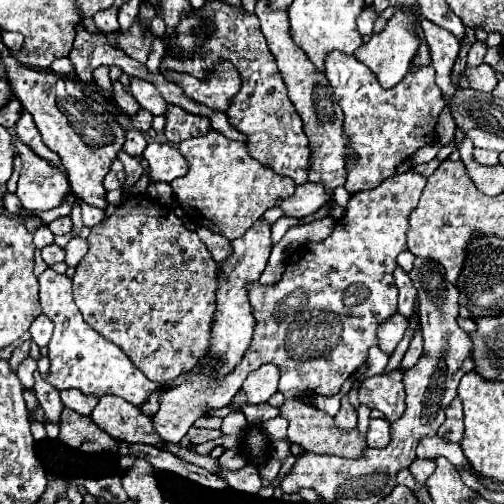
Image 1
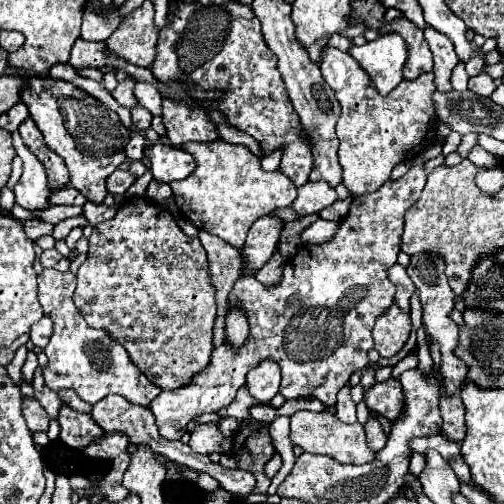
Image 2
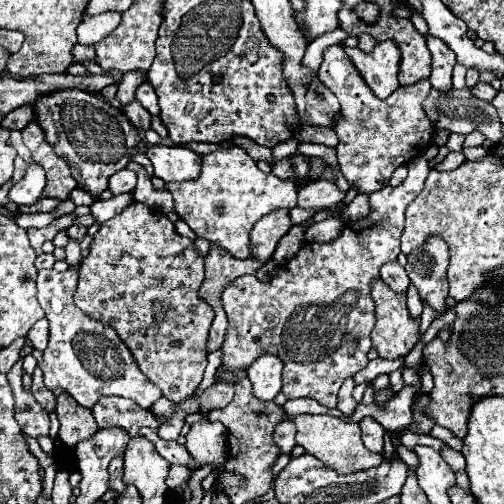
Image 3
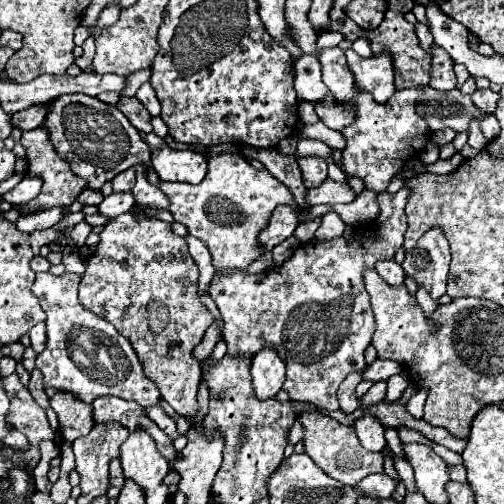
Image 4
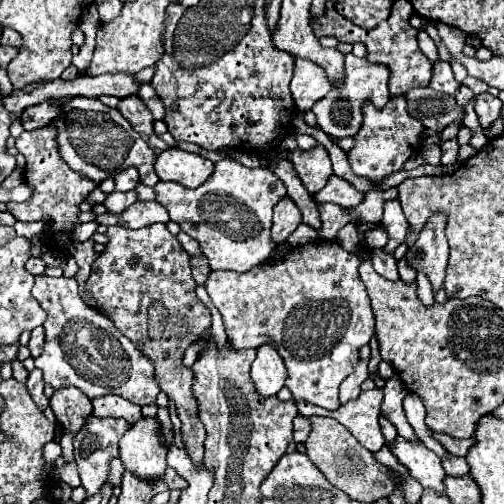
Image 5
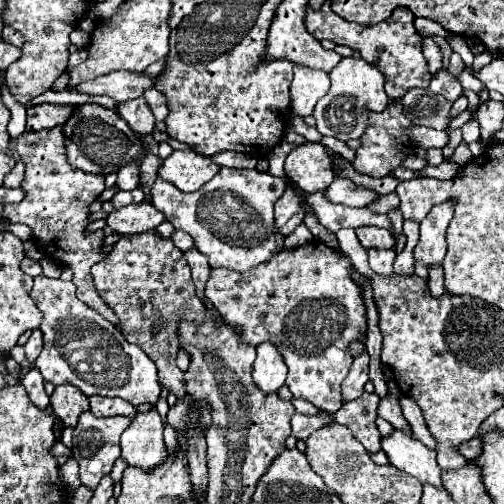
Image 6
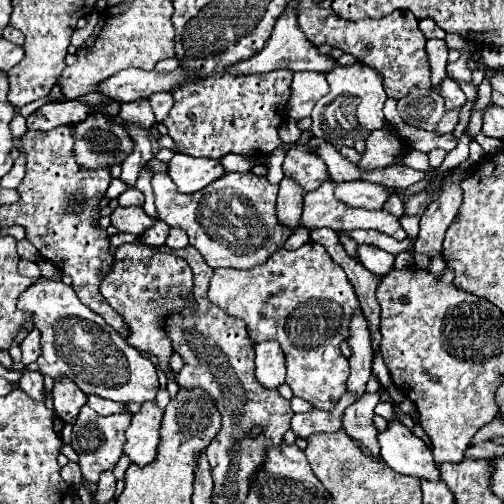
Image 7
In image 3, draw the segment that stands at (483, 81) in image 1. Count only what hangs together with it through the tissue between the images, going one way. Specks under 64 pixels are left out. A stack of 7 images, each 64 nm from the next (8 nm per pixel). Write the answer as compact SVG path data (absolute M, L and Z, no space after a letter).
M478 82L474 88L470 88L470 92L480 98L480 100L486 100L490 102L494 96L496 96L496 90L492 88L492 84L486 84L486 82Z

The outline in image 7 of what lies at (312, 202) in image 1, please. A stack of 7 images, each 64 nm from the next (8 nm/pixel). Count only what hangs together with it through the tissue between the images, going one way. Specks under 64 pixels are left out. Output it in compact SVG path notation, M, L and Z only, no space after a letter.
M352 180L344 184L334 184L334 196L338 200L342 200L348 206L366 208L366 210L380 210L390 194L392 192L388 192L384 186L372 182Z

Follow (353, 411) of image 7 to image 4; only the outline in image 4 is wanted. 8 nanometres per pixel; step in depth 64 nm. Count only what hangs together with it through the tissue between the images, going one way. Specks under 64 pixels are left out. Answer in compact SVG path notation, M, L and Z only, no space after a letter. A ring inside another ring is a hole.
M378 380L372 384L372 388L366 392L366 396L362 396L360 404L376 404L386 396L386 380ZM364 416L364 418L356 420L352 428L356 430L358 440L366 450L370 450L370 452L382 452L384 450L384 446L386 446L384 428L374 416Z

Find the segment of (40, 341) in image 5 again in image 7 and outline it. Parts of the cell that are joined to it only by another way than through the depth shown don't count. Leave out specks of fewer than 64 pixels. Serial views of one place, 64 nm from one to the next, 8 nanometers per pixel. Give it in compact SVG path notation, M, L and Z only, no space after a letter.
M32 328L28 336L22 340L20 348L22 348L22 364L36 362L40 356L40 330Z

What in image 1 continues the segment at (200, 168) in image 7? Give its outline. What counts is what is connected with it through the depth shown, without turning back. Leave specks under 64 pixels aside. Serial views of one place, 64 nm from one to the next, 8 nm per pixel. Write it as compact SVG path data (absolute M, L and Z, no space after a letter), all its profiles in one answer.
M150 142L142 156L148 162L148 176L152 182L172 182L188 172L188 164L182 154L170 146L160 142Z

